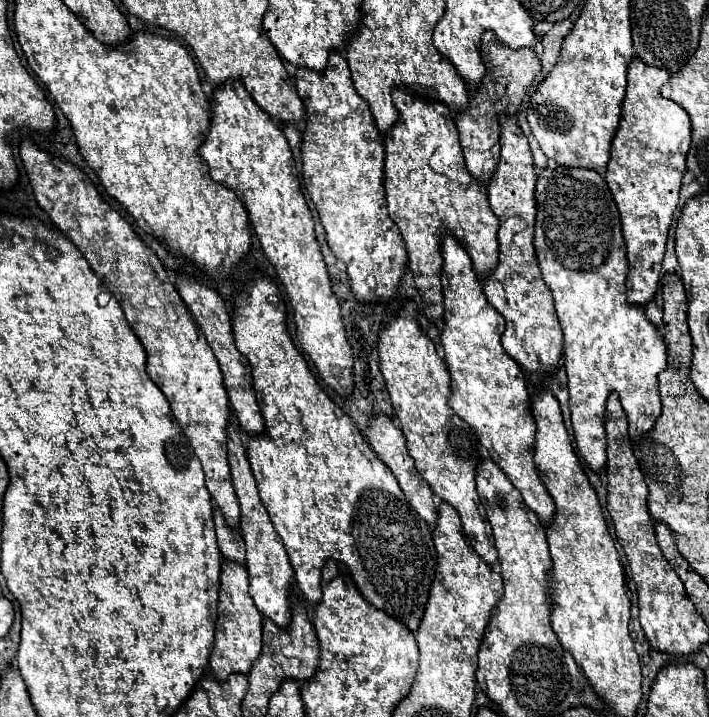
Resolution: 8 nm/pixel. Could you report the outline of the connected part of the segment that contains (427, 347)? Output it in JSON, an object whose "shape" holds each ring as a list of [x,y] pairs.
{"shape":[[[406,301],[398,317],[392,319],[390,325],[380,333],[378,351],[380,371],[386,379],[386,389],[390,393],[396,419],[400,421],[400,429],[406,437],[408,453],[416,461],[416,471],[428,481],[440,501],[452,505],[458,511],[464,533],[468,535],[474,551],[490,567],[494,567],[498,563],[498,555],[492,529],[484,515],[474,481],[478,463],[482,463],[480,441],[472,427],[466,425],[448,405],[452,395],[448,367],[444,359],[438,357],[434,343],[420,331],[416,323],[416,305],[412,301]]]}

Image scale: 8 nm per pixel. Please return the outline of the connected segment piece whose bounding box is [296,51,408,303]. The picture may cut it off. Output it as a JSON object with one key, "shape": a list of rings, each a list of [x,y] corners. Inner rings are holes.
{"shape":[[[334,51],[324,71],[296,71],[296,89],[308,111],[306,129],[302,135],[302,175],[306,191],[312,197],[320,221],[326,229],[326,239],[332,253],[346,263],[350,289],[360,303],[386,303],[398,293],[400,279],[408,265],[408,255],[394,221],[388,219],[384,191],[384,139],[374,127],[372,113],[366,101],[356,93],[348,69],[348,61],[340,51]]]}

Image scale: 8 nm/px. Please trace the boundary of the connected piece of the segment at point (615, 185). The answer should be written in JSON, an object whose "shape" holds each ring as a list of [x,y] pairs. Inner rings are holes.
{"shape":[[[634,59],[628,67],[628,89],[606,171],[606,183],[620,211],[630,265],[626,295],[628,303],[638,307],[646,307],[658,289],[668,229],[678,207],[682,175],[686,171],[686,153],[690,149],[692,127],[688,113],[678,103],[660,95],[660,87],[668,77],[666,71],[646,67],[640,59]]]}

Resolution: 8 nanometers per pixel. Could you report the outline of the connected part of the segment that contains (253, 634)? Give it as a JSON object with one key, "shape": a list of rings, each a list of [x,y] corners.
{"shape":[[[224,561],[220,575],[216,643],[210,655],[210,669],[220,683],[226,681],[228,675],[232,673],[248,675],[260,651],[262,651],[262,615],[258,615],[254,601],[250,599],[248,573],[244,567],[234,567],[234,563]]]}

